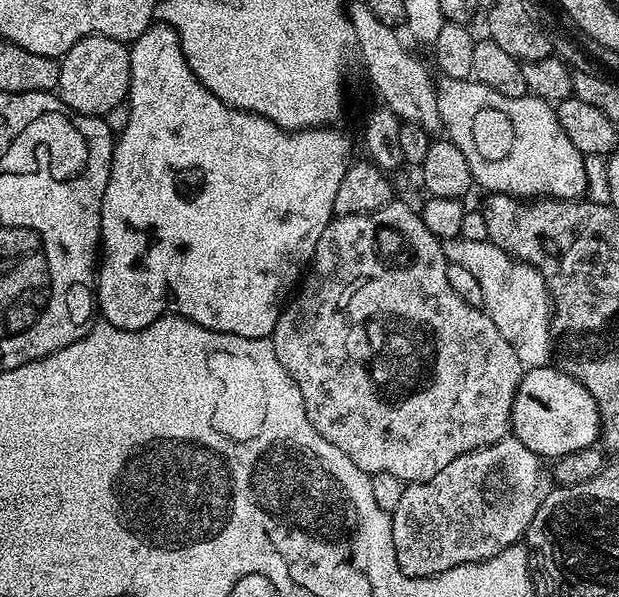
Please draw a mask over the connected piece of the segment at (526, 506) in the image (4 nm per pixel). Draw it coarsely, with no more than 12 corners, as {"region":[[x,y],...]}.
{"region":[[508,436],[404,485],[399,570],[433,578],[526,535],[538,454]]}

